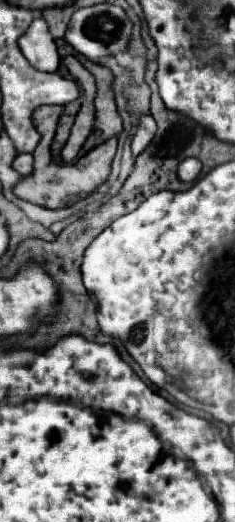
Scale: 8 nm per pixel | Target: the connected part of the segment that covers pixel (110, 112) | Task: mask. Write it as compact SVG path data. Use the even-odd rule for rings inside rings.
M83 57L83 67L87 67L93 73L97 83L97 95L95 95L95 125L89 139L80 149L78 158L93 149L95 145L99 145L101 141L115 137L123 129L115 99L113 99L113 91L111 91L111 81L113 81L111 71L99 63L89 61L87 57Z

